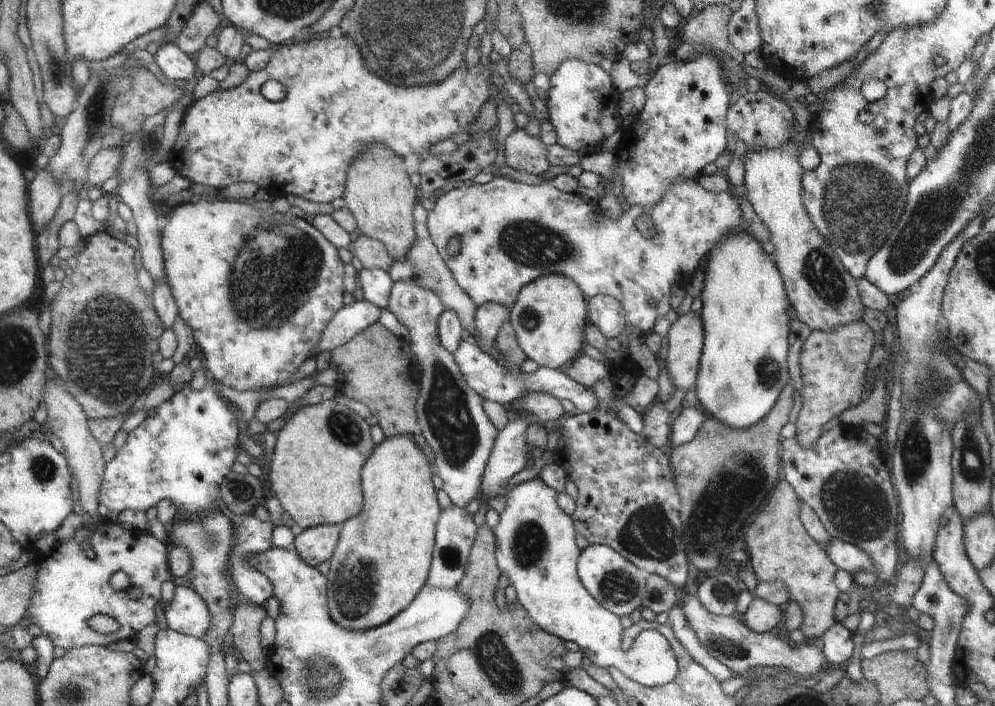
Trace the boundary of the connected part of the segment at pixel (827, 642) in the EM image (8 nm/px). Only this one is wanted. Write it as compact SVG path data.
M841 623L824 634L824 647L821 650L830 664L848 664L854 654L853 632Z

